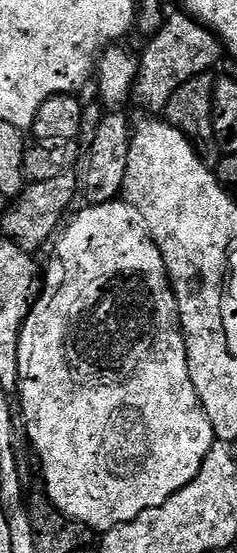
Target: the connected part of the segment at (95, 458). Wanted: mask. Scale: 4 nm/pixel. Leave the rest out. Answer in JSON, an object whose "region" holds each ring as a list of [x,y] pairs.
{"region":[[[126,201],[96,203],[84,208],[84,211],[70,216],[71,224],[69,219],[58,236],[60,239],[55,247],[55,268],[51,271],[55,287],[48,291],[46,288],[45,293],[40,294],[23,323],[23,332],[19,338],[17,403],[18,406],[19,403],[23,406],[23,423],[27,426],[27,435],[31,438],[32,449],[39,454],[40,465],[43,466],[42,486],[47,498],[68,519],[83,523],[96,533],[106,533],[117,525],[133,521],[133,517],[145,513],[145,509],[165,505],[165,501],[169,501],[173,493],[185,489],[185,485],[189,485],[189,481],[197,477],[205,457],[216,446],[217,440],[213,425],[203,412],[201,401],[193,389],[193,381],[189,377],[187,350],[183,332],[179,330],[179,312],[175,309],[175,295],[167,279],[163,258],[155,242],[151,240],[141,213],[137,213],[137,209]]]}

